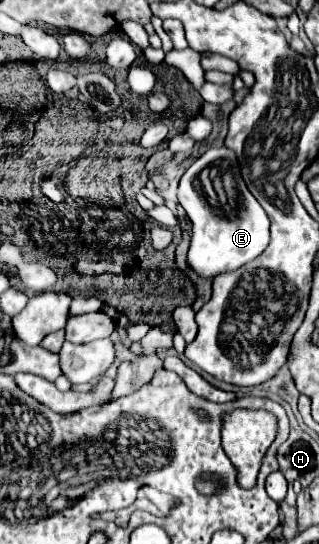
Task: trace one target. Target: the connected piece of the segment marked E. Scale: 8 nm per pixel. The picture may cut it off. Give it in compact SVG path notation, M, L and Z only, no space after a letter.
M207 150L195 164L191 164L191 168L183 174L183 178L179 182L179 204L185 208L191 224L193 224L193 236L191 236L191 246L187 252L187 264L201 278L215 278L217 274L233 272L233 270L253 262L269 244L269 216L265 214L263 206L257 202L257 198L245 186L237 166L235 166L235 180L241 190L241 208L233 216L227 216L225 212L215 212L209 206L205 194L201 194L195 188L197 176L201 174L203 168L211 166L213 160L219 158L219 152L220 150Z

